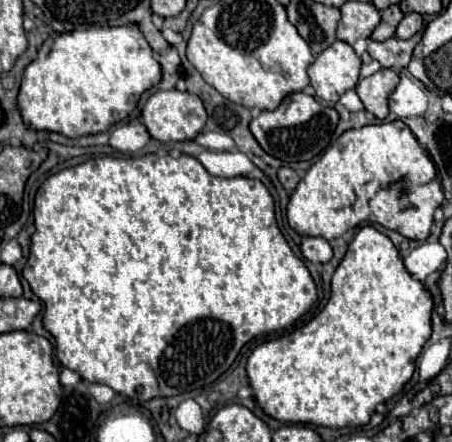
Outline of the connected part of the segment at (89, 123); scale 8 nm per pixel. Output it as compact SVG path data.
M122 26L122 27L90 27L87 31L75 31L85 29L73 29L73 31L55 31L53 37L49 37L39 53L37 53L37 59L33 59L25 73L23 73L23 81L21 81L21 89L19 89L19 95L17 95L17 105L21 105L21 117L25 117L25 125L29 125L29 129L35 129L35 131L55 131L55 133L61 133L65 137L81 137L81 135L91 135L91 133L101 133L101 131L107 131L113 123L125 119L137 105L139 97L143 95L143 91L147 91L149 87L153 87L155 83L159 83L161 79L161 67L159 63L153 59L153 53L151 53L151 47L147 45L145 37L141 35L136 26Z

